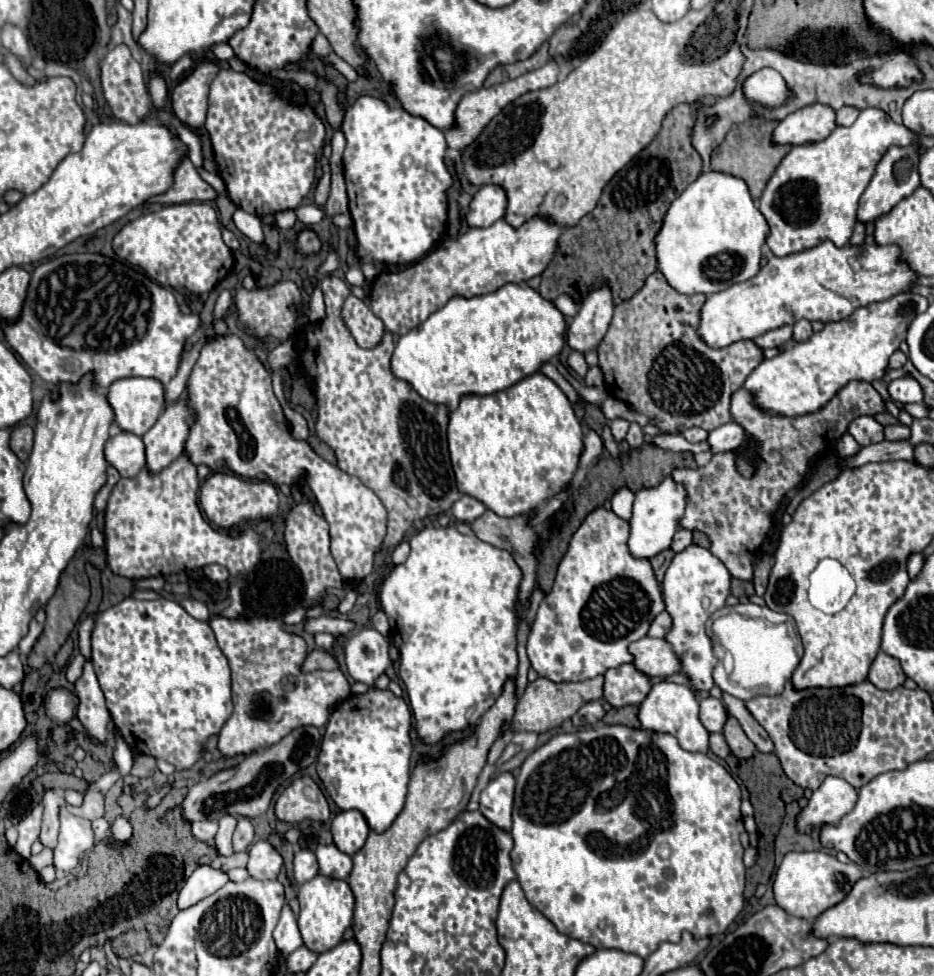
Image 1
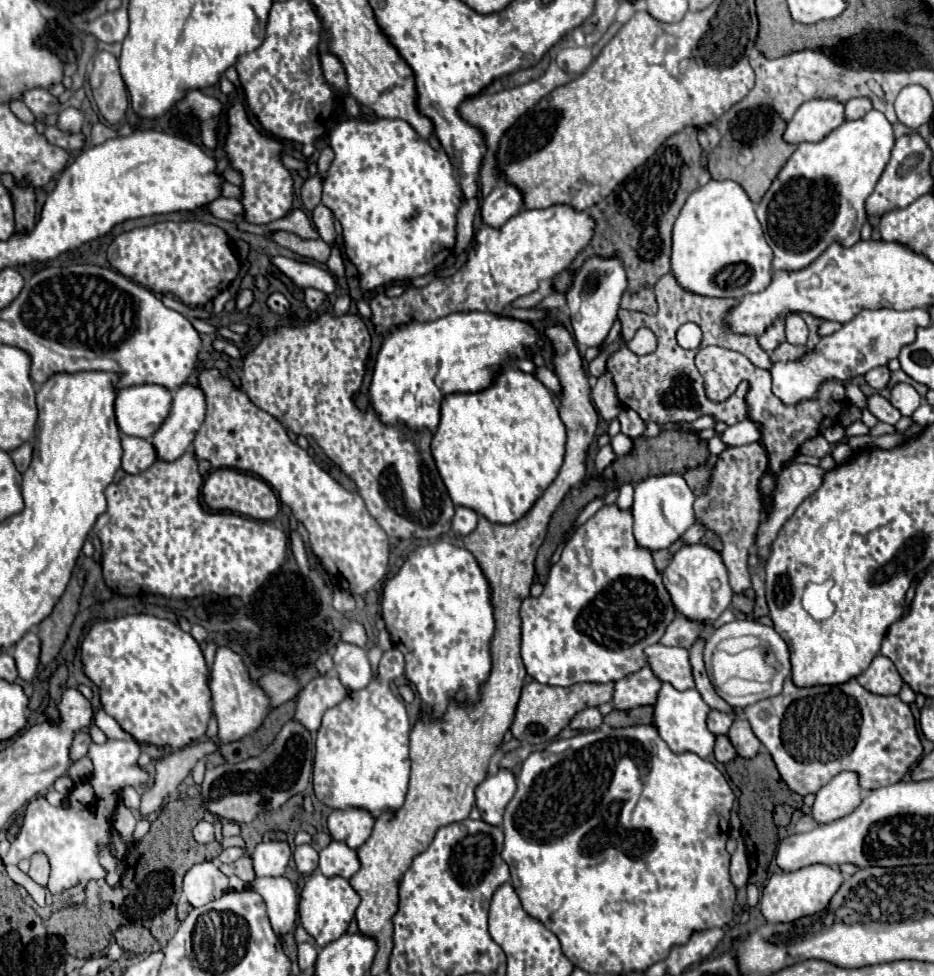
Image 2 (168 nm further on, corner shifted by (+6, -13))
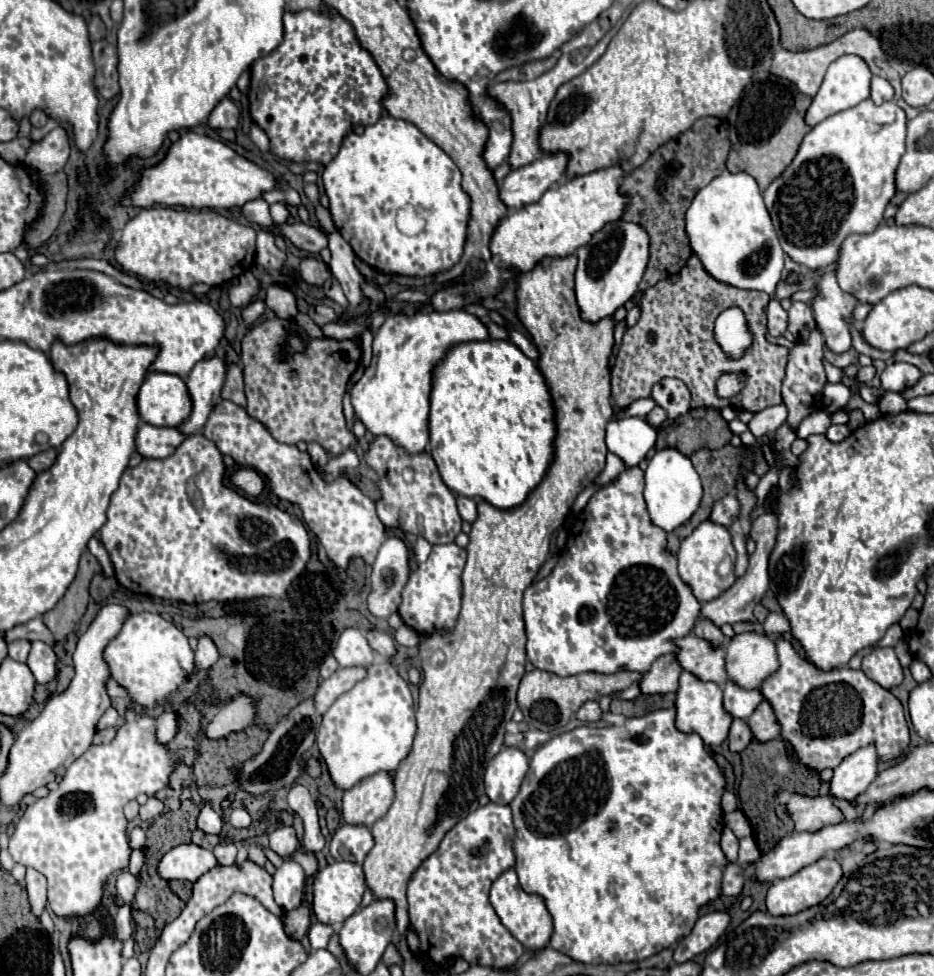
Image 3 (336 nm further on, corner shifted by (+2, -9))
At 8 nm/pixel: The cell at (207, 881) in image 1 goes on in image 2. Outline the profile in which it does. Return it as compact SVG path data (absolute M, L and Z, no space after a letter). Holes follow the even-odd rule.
M214 861L192 865L184 875L184 895L192 907L202 907L212 899L222 897L228 887L228 877L218 869Z

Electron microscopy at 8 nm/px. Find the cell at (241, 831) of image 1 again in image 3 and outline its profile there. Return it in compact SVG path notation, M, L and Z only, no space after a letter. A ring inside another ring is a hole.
M228 843L228 845L216 845L212 849L212 853L216 855L216 859L222 863L222 865L232 865L234 859L236 859L236 853L238 853L238 847L234 843Z

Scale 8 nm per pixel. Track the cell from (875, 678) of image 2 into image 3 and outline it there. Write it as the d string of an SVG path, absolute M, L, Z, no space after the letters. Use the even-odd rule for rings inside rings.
M882 647L882 649L874 649L872 653L868 653L862 659L862 671L868 679L882 685L884 689L894 689L904 679L900 661L892 647Z

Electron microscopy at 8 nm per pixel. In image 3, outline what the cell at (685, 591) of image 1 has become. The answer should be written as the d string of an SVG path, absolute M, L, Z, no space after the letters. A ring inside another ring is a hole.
M700 523L692 535L688 535L678 553L676 553L676 559L678 559L678 573L680 573L680 579L692 589L694 597L700 601L700 603L706 603L706 601L712 601L716 597L722 595L724 591L724 581L716 575L716 567L726 559L730 557L734 561L736 557L736 551L732 547L732 541L730 541L730 533L726 527L720 527L716 523Z

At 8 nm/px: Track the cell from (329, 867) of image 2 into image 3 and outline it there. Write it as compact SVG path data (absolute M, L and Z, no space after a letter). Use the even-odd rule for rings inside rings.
M340 827L332 835L330 855L336 861L350 861L362 865L368 851L374 847L374 839L368 827Z

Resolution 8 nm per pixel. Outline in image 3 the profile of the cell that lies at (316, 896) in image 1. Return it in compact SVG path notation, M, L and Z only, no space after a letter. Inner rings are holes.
M344 861L326 865L324 869L320 869L314 875L314 883L312 883L312 913L324 925L334 925L334 923L342 925L360 907L364 891L366 891L366 883L364 883L364 873L362 873L360 865L344 863Z

